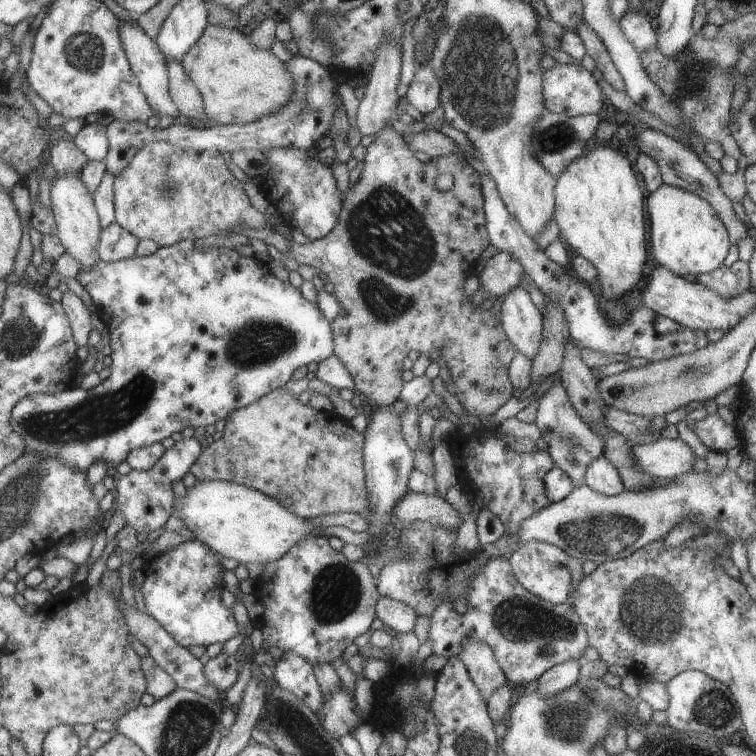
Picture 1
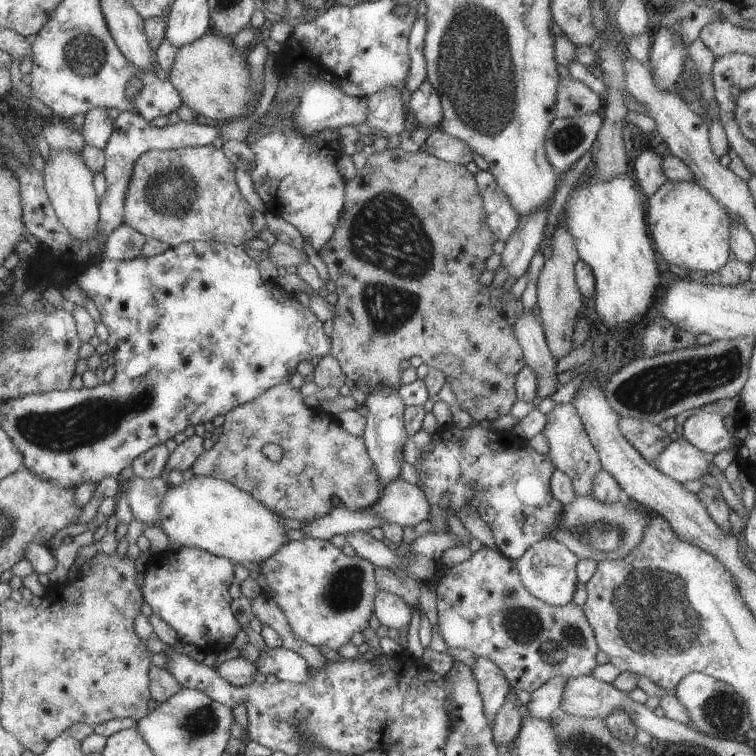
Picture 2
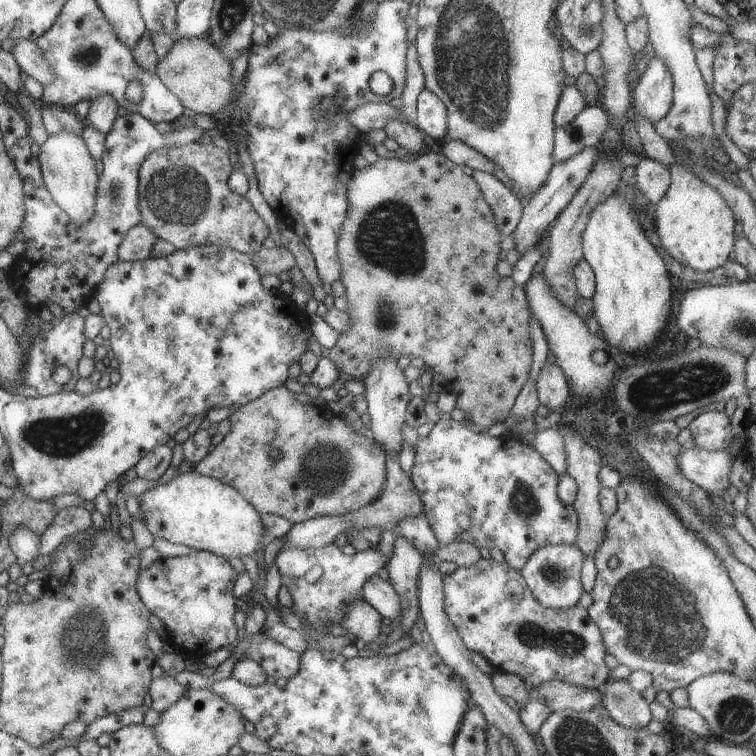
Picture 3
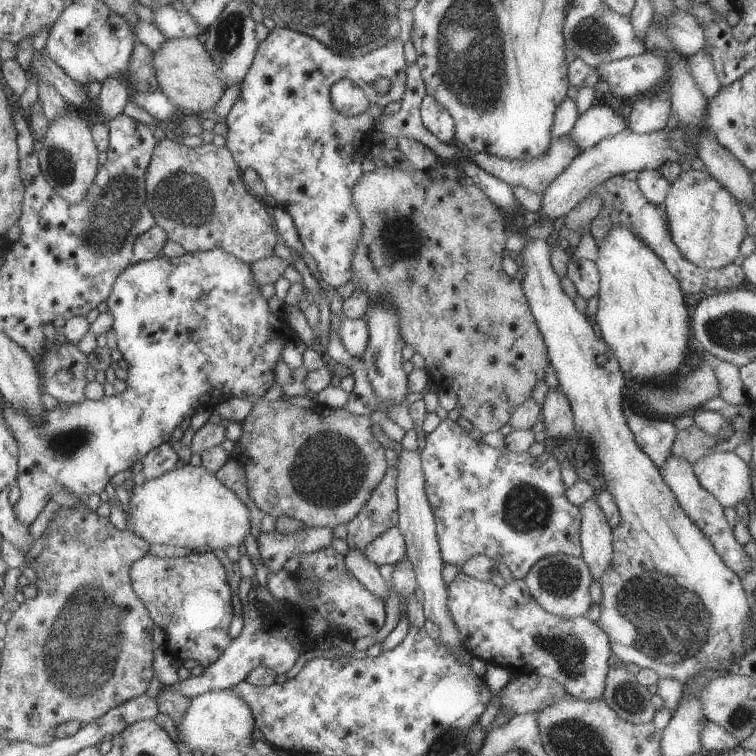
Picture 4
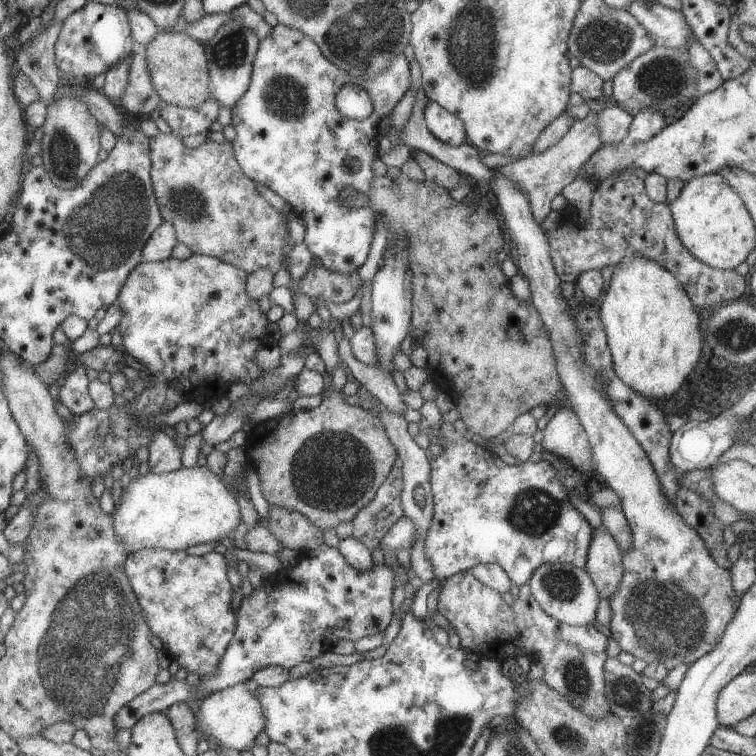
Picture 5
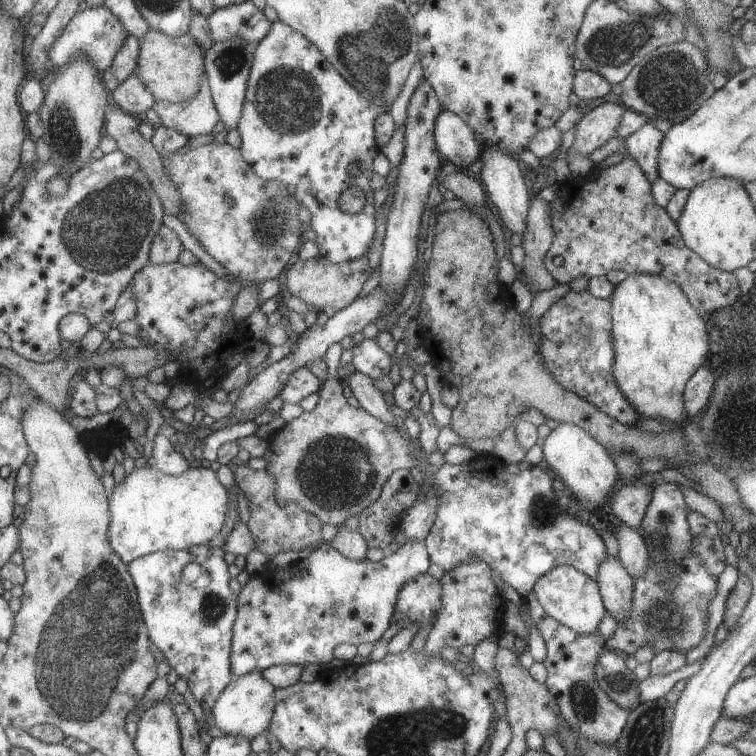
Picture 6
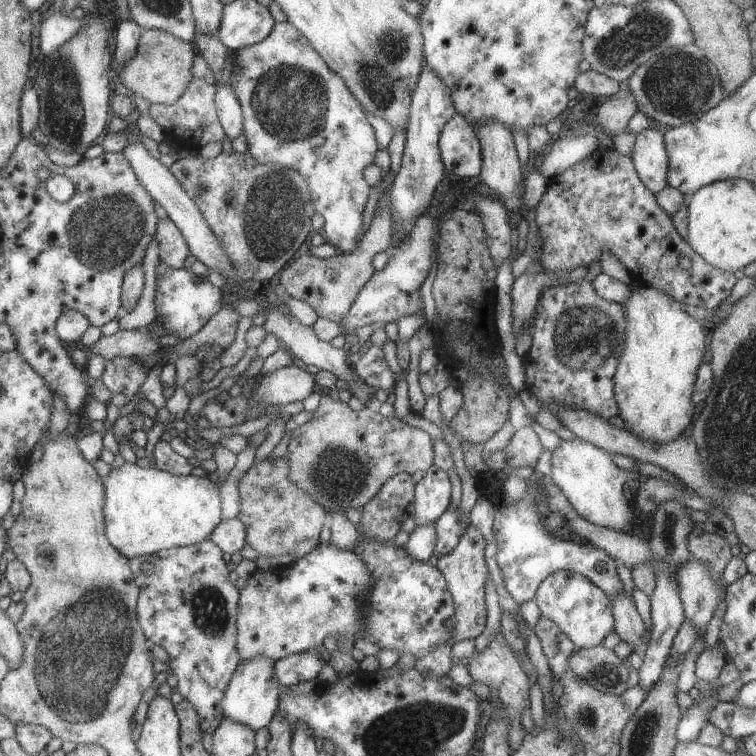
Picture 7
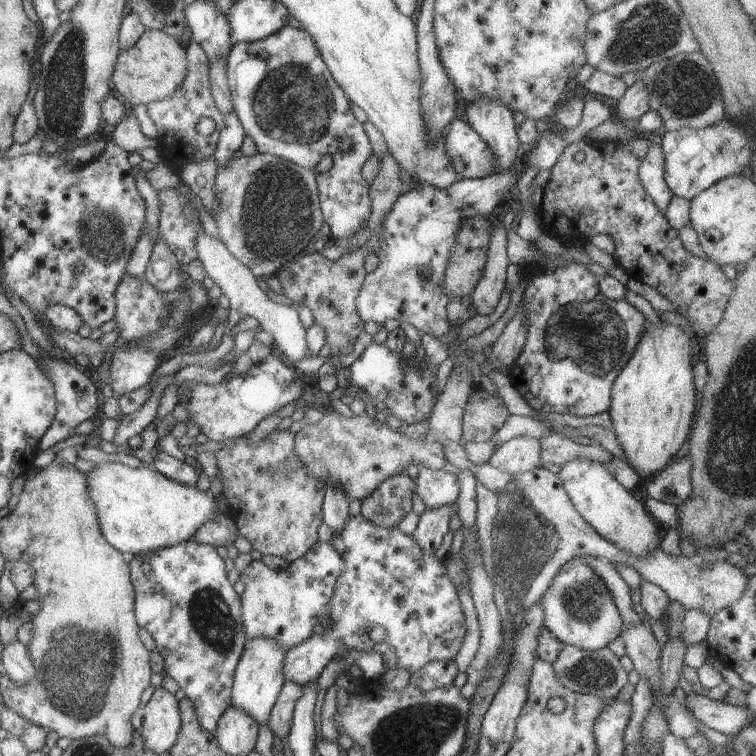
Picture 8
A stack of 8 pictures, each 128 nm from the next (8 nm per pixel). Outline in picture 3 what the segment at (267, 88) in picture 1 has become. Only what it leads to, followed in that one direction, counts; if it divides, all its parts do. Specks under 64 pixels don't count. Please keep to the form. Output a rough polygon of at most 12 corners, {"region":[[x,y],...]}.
{"region":[[206,36],[179,37],[156,75],[186,113],[231,103],[230,62]]}

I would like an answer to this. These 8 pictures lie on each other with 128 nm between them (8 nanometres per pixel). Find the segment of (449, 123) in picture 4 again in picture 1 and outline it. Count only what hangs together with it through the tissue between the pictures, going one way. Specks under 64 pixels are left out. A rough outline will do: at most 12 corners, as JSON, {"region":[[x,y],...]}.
{"region":[[428,63],[416,66],[405,94],[426,115],[440,105],[439,80]]}

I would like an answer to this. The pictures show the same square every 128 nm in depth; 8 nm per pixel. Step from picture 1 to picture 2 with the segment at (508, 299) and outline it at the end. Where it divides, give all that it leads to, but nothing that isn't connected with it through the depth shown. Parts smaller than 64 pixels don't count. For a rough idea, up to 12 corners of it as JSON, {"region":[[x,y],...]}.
{"region":[[521,310],[513,336],[537,376],[536,396],[558,389],[557,361],[547,349],[536,311]]}

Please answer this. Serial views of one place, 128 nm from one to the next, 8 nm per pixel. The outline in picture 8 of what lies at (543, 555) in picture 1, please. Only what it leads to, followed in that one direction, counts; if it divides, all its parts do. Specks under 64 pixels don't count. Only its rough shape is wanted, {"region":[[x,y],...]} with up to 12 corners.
{"region":[[582,556],[539,602],[563,645],[594,651],[622,632],[609,589]]}

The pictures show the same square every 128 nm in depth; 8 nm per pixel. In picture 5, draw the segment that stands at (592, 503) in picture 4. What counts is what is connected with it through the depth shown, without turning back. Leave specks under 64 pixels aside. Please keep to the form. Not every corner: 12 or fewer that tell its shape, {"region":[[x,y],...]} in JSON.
{"region":[[603,526],[592,529],[584,569],[600,598],[622,579],[622,554]]}

